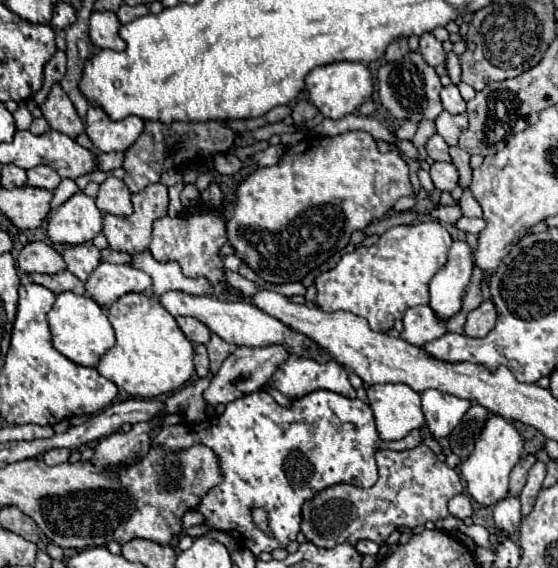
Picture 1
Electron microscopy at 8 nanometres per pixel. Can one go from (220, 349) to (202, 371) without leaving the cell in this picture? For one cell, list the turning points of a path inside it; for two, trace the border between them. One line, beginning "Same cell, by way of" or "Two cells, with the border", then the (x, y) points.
Two cells, with the border (206, 345), (208, 357), (210, 360), (211, 375)

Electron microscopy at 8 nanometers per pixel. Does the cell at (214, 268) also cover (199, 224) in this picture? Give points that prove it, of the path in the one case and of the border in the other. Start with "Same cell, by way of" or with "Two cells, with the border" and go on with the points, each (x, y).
Same cell, by way of (201, 267)

